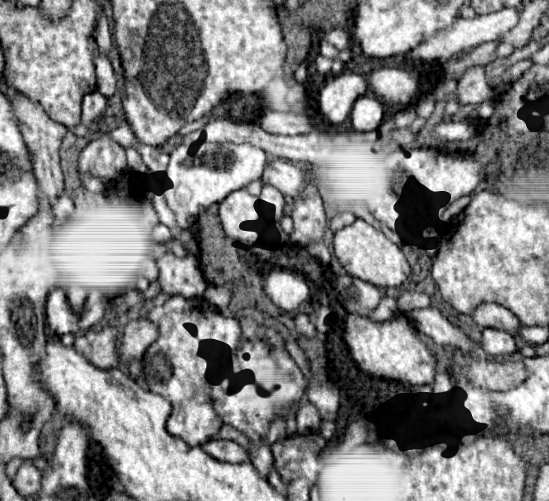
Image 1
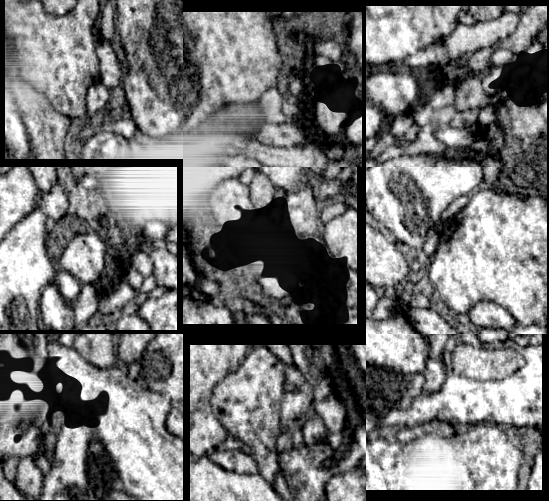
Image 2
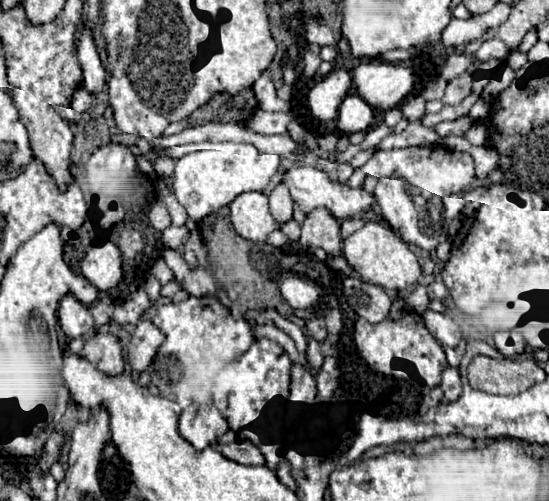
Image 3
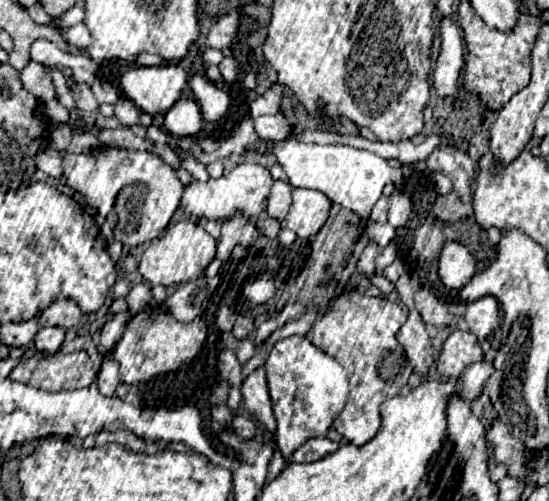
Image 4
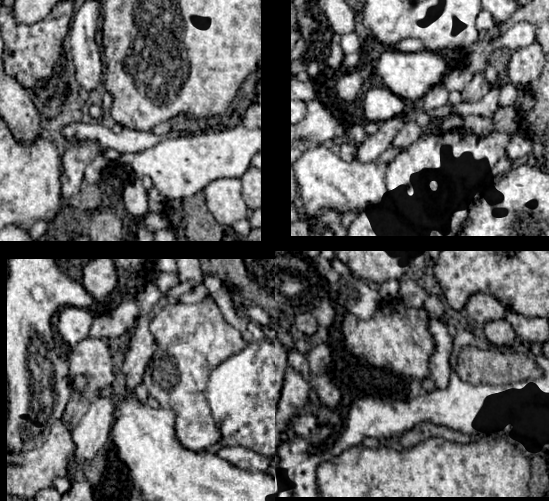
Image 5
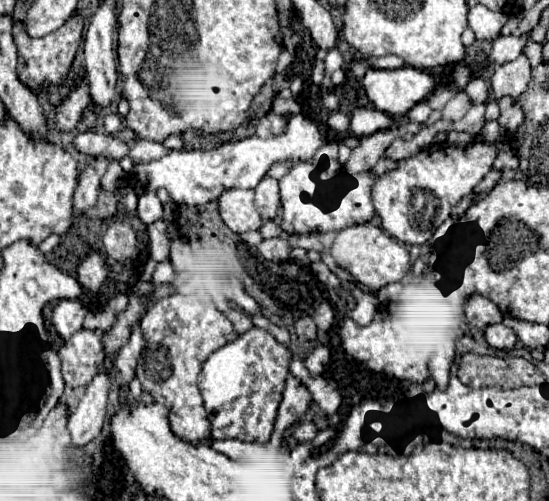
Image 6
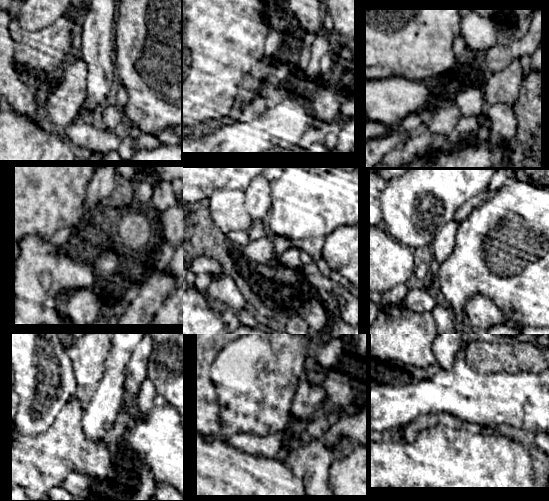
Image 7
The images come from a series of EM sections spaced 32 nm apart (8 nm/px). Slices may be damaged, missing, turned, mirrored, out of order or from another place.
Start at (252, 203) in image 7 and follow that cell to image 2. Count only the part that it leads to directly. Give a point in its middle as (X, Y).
(262, 188)

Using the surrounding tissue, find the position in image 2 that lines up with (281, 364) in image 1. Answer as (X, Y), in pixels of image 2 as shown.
(288, 374)

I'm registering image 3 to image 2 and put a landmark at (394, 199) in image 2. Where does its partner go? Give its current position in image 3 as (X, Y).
(407, 201)

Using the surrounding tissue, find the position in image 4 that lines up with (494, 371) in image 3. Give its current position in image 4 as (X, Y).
(65, 369)

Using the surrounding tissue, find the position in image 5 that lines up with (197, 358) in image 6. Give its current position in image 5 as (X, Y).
(204, 366)

